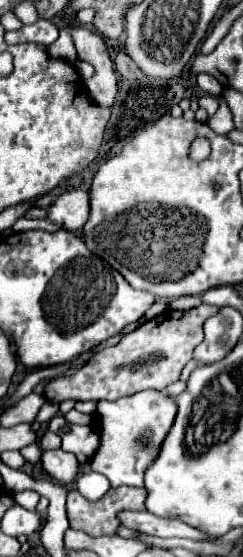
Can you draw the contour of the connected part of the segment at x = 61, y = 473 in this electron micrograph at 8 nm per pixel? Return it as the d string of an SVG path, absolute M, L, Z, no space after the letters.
M61 449L43 451L41 463L43 463L43 469L63 485L71 485L79 473L79 463L75 455Z

